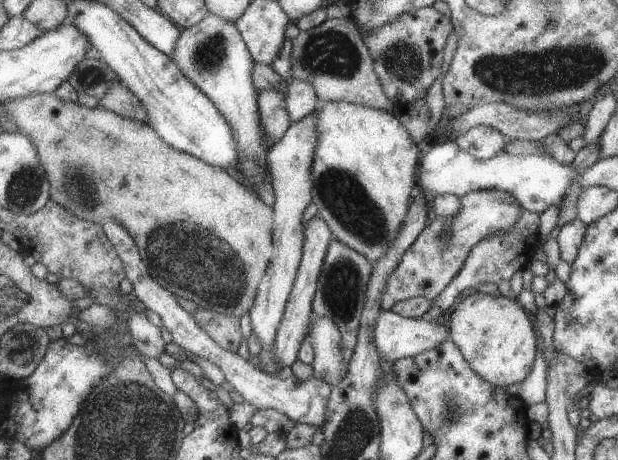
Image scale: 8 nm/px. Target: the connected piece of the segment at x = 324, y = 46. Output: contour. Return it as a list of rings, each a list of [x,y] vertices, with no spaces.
[[[334,18],[301,31],[292,40],[292,78],[310,82],[320,102],[352,102],[369,108],[384,110],[398,116],[401,107],[388,100],[382,84],[374,72],[372,56],[358,32],[354,19]]]

